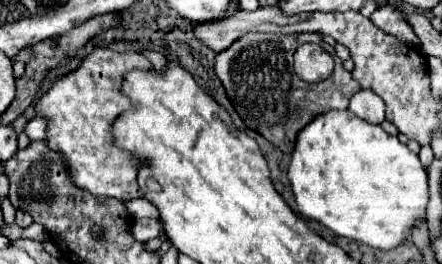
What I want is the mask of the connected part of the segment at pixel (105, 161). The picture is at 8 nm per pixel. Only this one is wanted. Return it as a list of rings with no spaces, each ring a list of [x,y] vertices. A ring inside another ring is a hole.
[[[95,49],[75,73],[59,77],[37,103],[37,115],[49,119],[47,141],[51,149],[59,149],[75,185],[91,191],[95,197],[115,197],[121,201],[143,197],[137,185],[139,161],[113,143],[113,123],[119,113],[123,115],[129,109],[129,99],[121,93],[121,85],[133,69],[147,71],[151,63],[141,53]]]

